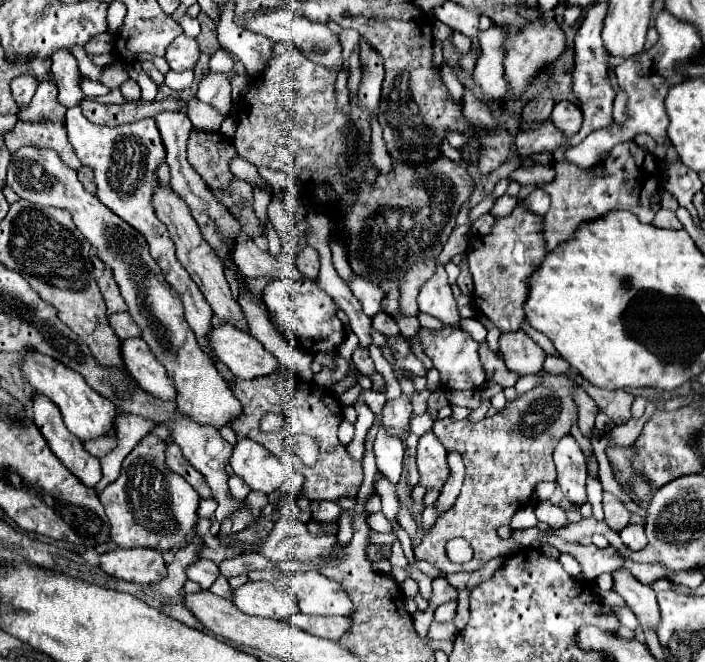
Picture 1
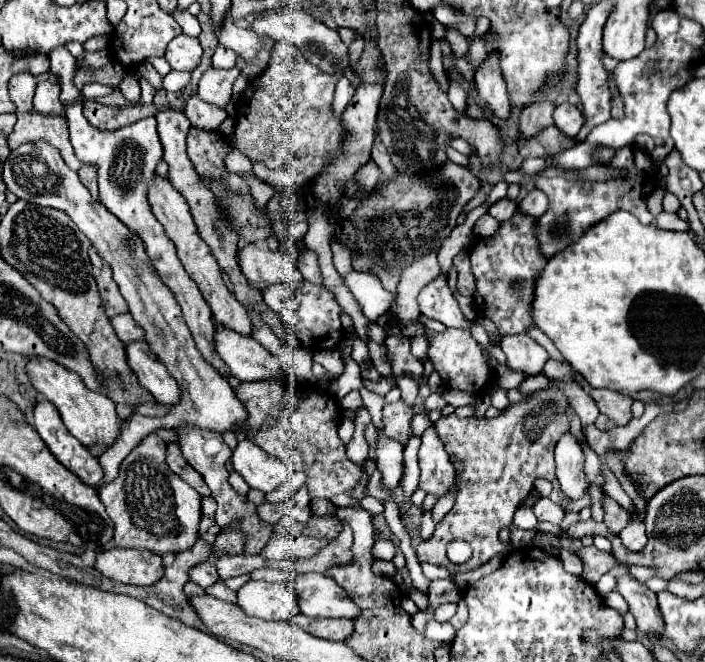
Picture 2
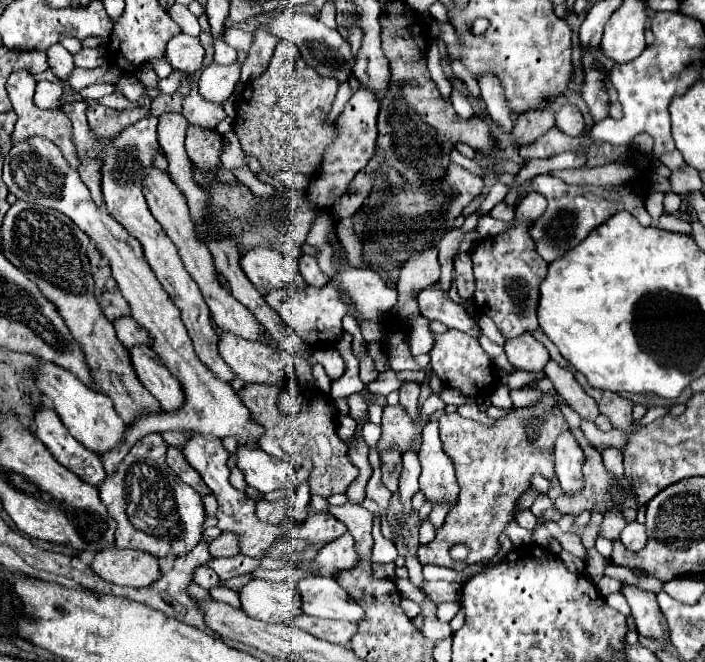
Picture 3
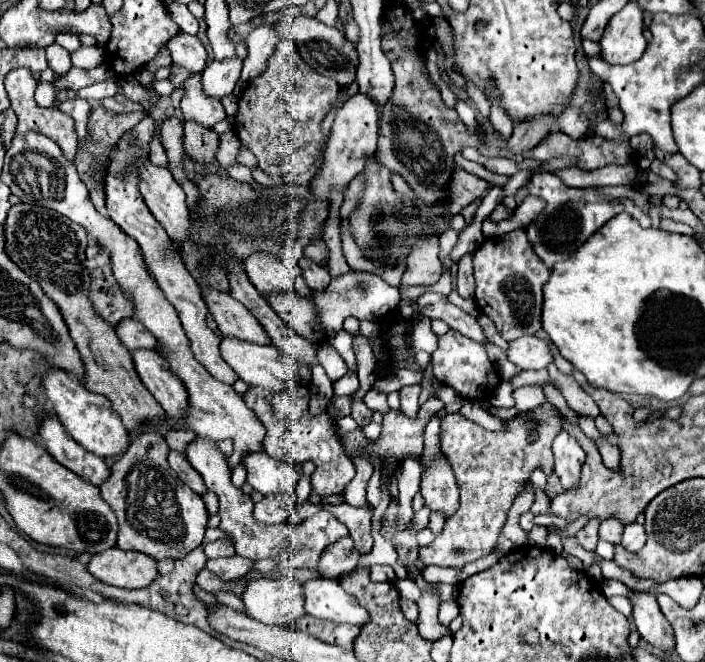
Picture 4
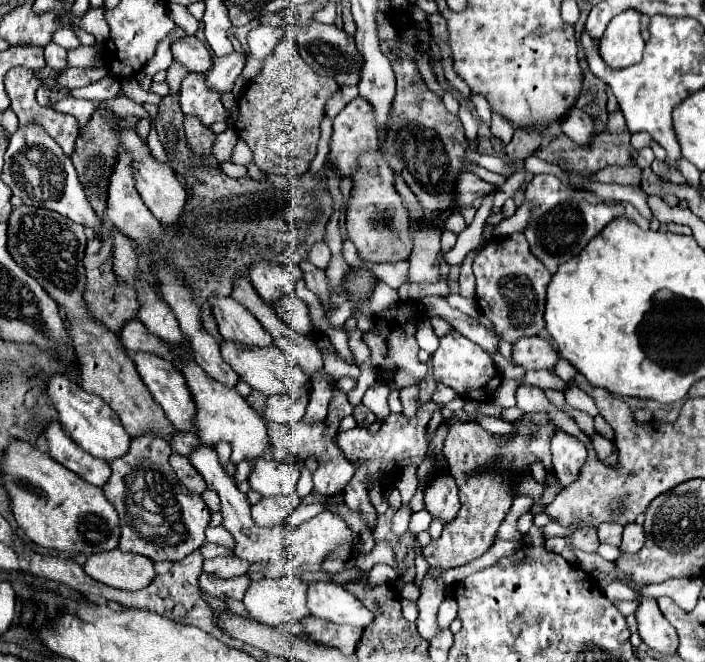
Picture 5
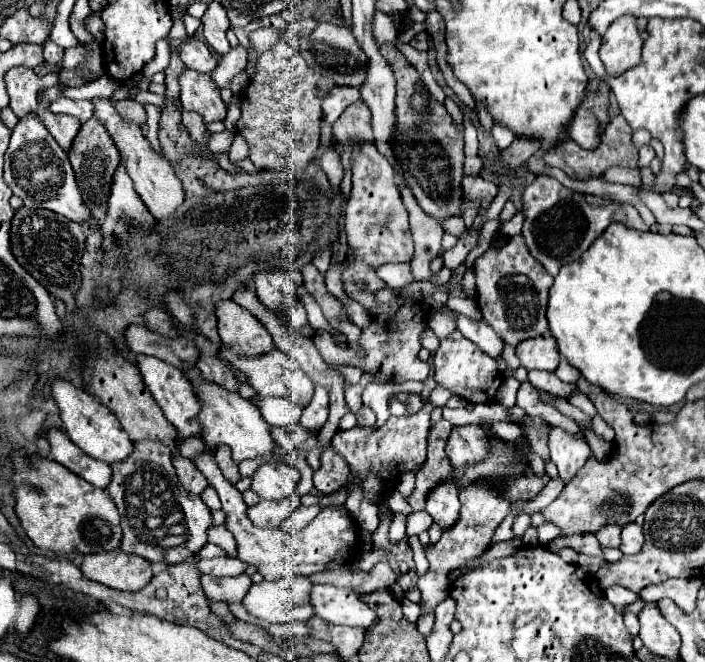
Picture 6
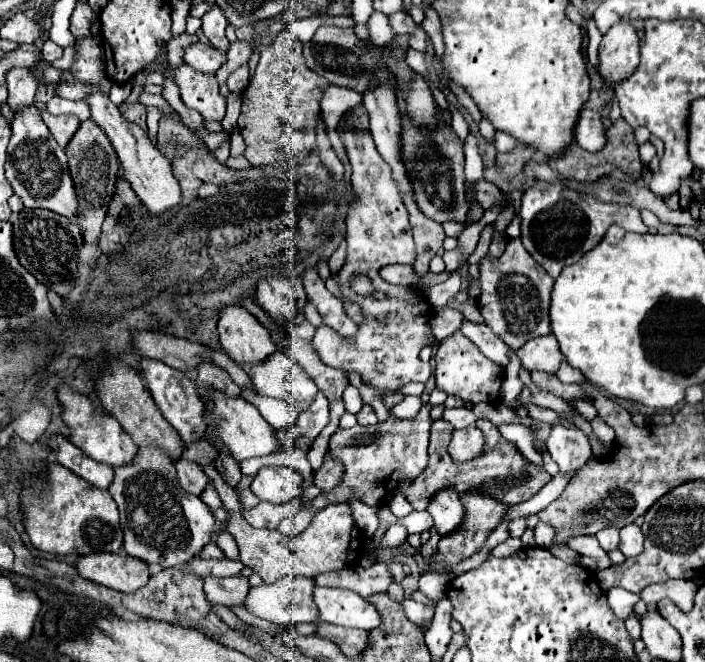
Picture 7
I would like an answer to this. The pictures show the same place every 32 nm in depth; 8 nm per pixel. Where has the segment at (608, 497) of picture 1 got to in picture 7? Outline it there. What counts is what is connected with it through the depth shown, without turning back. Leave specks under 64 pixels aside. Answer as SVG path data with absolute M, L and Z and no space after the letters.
M614 526L604 528L596 534L596 538L604 550L616 550L620 544L620 528L614 528Z

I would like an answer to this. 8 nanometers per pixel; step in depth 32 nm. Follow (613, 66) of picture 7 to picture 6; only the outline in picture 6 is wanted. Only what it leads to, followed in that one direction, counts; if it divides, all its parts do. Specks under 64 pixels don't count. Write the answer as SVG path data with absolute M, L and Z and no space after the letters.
M632 14L616 18L602 36L600 58L610 74L620 74L636 66L642 58L642 38L638 32L638 18Z

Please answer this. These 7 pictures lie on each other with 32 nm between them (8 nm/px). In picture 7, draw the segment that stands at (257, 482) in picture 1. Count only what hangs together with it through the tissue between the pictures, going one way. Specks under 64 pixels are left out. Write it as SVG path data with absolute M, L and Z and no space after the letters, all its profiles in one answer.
M266 466L258 470L250 490L260 500L272 504L284 504L300 496L300 486L302 486L302 474L298 474L296 470L288 466Z

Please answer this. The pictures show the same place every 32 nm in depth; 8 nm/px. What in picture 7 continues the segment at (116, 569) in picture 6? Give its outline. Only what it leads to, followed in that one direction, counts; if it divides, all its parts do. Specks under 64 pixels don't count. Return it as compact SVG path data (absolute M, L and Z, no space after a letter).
M124 552L88 554L80 558L76 568L82 578L120 592L136 592L150 580L148 564L140 558L124 556Z

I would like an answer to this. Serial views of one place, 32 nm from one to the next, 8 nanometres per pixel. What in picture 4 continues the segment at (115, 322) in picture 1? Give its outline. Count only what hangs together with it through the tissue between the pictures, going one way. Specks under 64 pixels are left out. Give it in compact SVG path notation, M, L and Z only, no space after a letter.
M124 318L116 324L116 334L120 342L132 352L136 348L156 348L156 338L134 318Z

